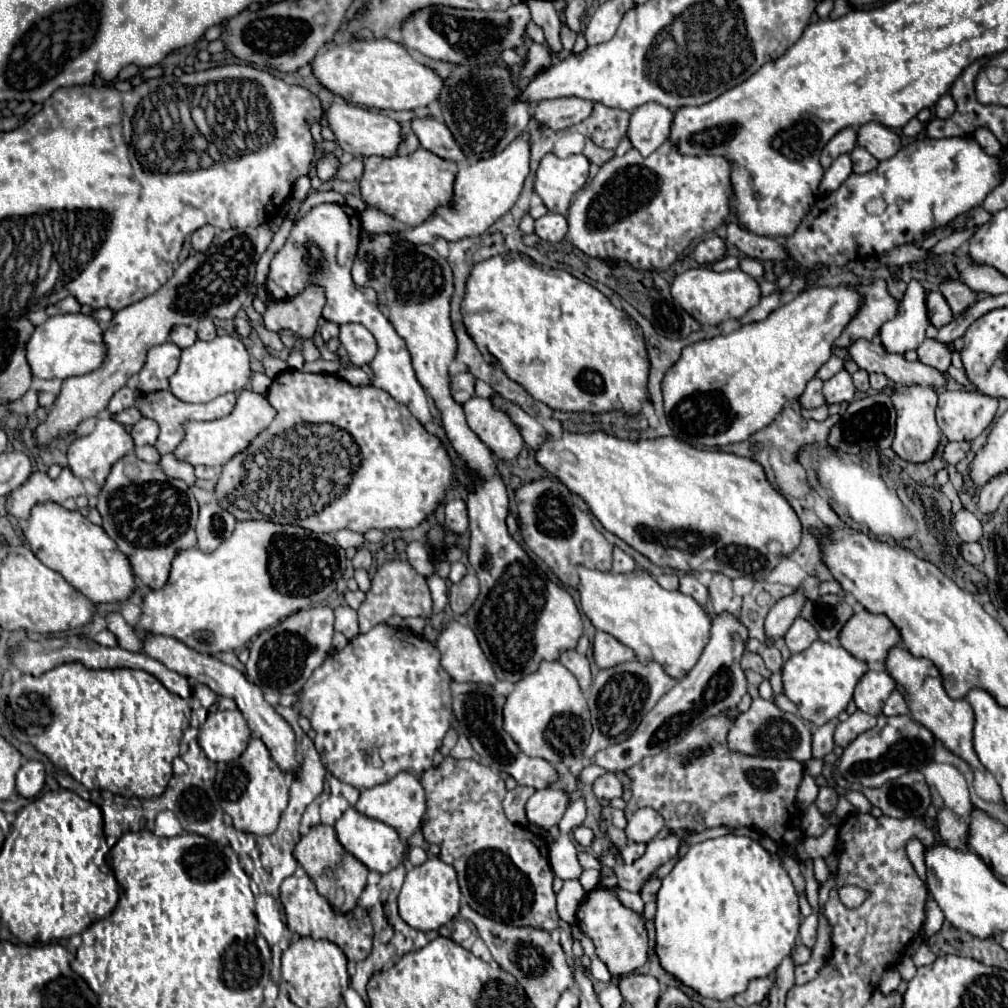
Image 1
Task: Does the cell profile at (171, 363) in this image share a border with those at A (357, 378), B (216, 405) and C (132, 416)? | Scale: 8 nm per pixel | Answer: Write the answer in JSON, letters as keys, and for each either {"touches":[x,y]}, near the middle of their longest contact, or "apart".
{"A":"apart","B":{"touches":[153,391]},"C":"apart"}

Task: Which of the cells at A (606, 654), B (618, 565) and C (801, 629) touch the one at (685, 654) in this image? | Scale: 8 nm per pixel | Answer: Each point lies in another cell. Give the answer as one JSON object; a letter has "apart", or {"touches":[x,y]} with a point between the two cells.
{"A":{"touches":[619,641]},"B":{"touches":[623,572]},"C":"apart"}

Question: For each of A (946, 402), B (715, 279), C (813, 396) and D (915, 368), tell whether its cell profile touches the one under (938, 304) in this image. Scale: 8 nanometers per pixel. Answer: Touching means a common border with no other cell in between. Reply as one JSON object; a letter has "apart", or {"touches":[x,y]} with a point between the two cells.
{"A":"apart","B":"apart","C":"apart","D":"apart"}

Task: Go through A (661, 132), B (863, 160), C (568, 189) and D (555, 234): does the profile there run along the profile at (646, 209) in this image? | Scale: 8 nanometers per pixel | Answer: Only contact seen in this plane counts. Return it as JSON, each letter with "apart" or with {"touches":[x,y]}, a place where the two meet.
{"A":{"touches":[650,152]},"B":"apart","C":{"touches":[574,196]},"D":{"touches":[567,226]}}

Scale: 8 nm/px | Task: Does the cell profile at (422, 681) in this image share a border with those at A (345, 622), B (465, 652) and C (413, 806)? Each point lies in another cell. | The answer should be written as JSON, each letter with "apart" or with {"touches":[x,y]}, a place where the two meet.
{"A":{"touches":[353,637]},"B":{"touches":[441,663]},"C":{"touches":[391,779]}}

